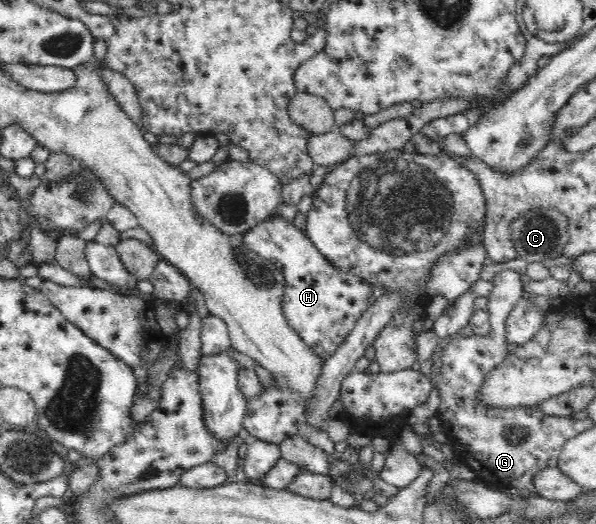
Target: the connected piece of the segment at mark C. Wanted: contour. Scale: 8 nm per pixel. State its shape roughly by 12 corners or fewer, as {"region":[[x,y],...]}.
{"region":[[556,207],[518,213],[509,224],[515,256],[554,260],[570,240]]}

